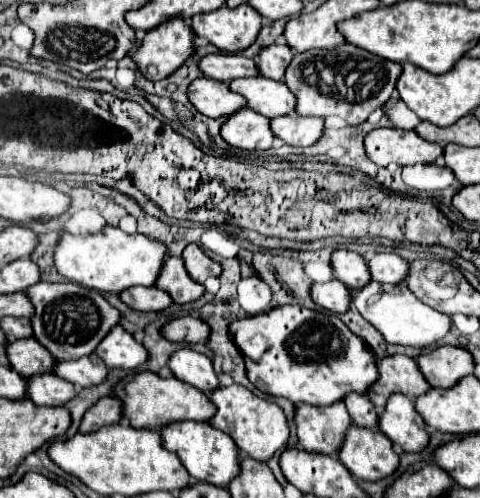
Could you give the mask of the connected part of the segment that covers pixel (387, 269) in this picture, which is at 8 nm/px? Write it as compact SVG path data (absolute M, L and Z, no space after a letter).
M373 253L373 257L365 259L371 279L377 283L401 285L405 283L409 263L403 261L397 253Z

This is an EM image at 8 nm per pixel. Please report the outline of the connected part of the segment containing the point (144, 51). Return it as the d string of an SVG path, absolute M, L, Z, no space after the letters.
M171 19L149 31L143 45L131 57L141 73L151 81L161 81L173 75L193 53L193 29L183 19Z

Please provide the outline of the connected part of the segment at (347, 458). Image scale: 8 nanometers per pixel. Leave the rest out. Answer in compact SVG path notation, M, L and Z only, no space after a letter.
M351 425L337 451L341 463L359 481L379 481L399 465L399 455L379 429Z

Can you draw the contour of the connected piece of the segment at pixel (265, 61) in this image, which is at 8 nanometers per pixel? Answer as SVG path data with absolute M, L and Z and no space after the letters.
M285 41L269 45L259 53L259 71L263 77L283 81L285 67L291 63L291 59L293 59L293 51Z

